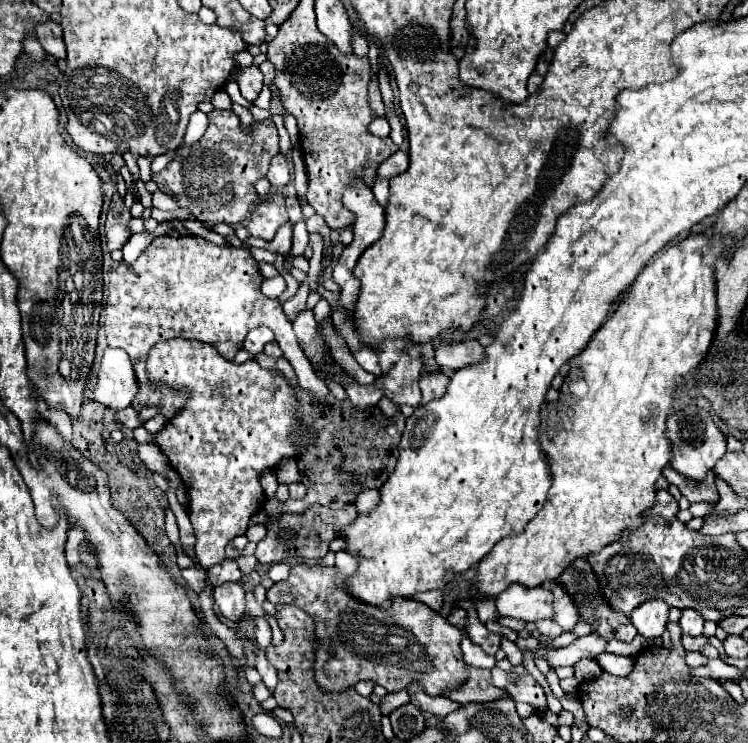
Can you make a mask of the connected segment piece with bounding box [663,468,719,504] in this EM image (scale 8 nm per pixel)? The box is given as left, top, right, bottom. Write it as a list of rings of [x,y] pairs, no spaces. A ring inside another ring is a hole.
[[[665,468],[663,476],[669,480],[669,484],[675,484],[689,502],[709,502],[709,504],[719,502],[719,492],[713,480],[713,472],[709,472],[709,476],[697,484],[693,484],[691,480],[685,480],[683,476],[677,476],[677,472],[673,472],[671,468]]]

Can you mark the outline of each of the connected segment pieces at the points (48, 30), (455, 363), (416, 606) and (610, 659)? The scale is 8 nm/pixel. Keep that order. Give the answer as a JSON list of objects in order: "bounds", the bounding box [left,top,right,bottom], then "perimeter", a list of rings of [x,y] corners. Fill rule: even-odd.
[{"bounds":[35,18,65,60],"perimeter":[[[49,18],[47,22],[39,22],[35,26],[35,36],[39,38],[41,46],[47,54],[55,56],[57,60],[65,58],[65,44],[63,44],[63,28],[57,20]]]},{"bounds":[435,340,483,370],"perimeter":[[[441,340],[435,348],[435,360],[445,370],[463,368],[465,364],[477,362],[477,358],[481,356],[483,356],[483,346],[477,340],[461,340],[457,344]]]},{"bounds":[267,564,465,696],"perimeter":[[[297,564],[291,568],[287,580],[281,580],[267,590],[267,600],[273,606],[297,606],[315,620],[319,648],[315,650],[313,672],[315,682],[323,692],[341,692],[345,688],[353,688],[361,680],[371,680],[375,684],[381,684],[387,692],[397,692],[403,690],[411,680],[419,680],[427,694],[441,696],[445,688],[455,688],[457,684],[461,684],[461,680],[465,680],[465,662],[459,650],[463,632],[457,626],[449,624],[427,604],[413,598],[395,596],[389,608],[365,604],[359,598],[351,596],[345,584],[337,584],[337,574],[337,566]]]},{"bounds":[596,651,634,676],"perimeter":[[[606,651],[599,654],[596,660],[604,671],[617,676],[627,676],[634,666],[632,657],[616,656]]]}]

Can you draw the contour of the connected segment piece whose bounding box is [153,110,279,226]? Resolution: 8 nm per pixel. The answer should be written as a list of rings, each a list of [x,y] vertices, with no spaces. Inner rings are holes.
[[[213,110],[209,112],[209,128],[203,134],[201,142],[187,148],[187,152],[179,152],[179,156],[167,164],[167,168],[159,174],[153,174],[153,180],[157,182],[159,190],[165,194],[171,194],[179,206],[189,208],[193,218],[203,220],[207,224],[241,224],[249,212],[255,206],[255,200],[259,198],[255,192],[255,182],[267,176],[271,158],[279,154],[279,136],[277,136],[277,128],[273,124],[273,120],[263,120],[263,122],[253,122],[253,126],[249,126],[249,130],[241,128],[241,120],[237,118],[237,114],[233,110]]]

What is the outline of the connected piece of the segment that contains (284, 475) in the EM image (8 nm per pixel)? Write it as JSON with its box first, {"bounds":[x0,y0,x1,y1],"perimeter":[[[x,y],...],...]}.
{"bounds":[277,458,301,484],"perimeter":[[[291,458],[291,460],[283,460],[277,468],[279,468],[279,470],[277,470],[277,480],[279,480],[279,482],[291,484],[291,482],[301,480],[299,470],[297,470],[297,464],[295,464],[295,460],[293,460],[293,458]]]}

